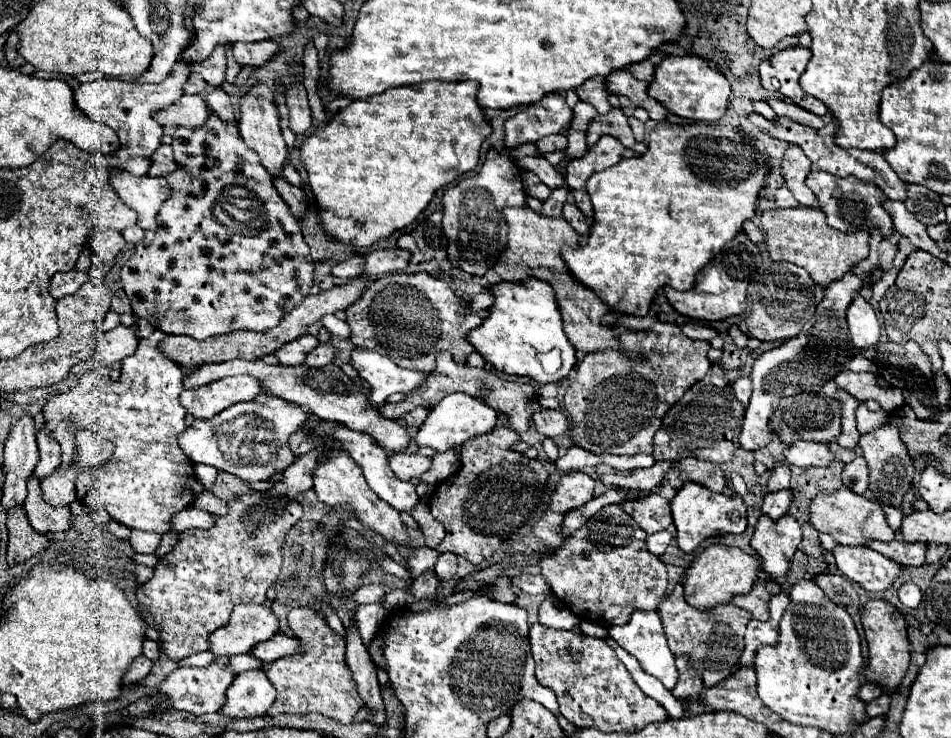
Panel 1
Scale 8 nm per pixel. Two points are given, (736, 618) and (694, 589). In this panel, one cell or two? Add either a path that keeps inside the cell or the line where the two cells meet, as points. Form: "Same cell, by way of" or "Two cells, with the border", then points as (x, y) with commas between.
Two cells, with the border (681, 582), (688, 604), (701, 611), (710, 611), (717, 605), (732, 602)

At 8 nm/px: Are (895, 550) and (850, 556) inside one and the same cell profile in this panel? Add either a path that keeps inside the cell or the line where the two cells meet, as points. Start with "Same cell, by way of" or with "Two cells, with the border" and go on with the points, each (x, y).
Two cells, with the border (865, 546), (888, 557), (891, 561), (899, 562), (899, 565), (903, 567)

